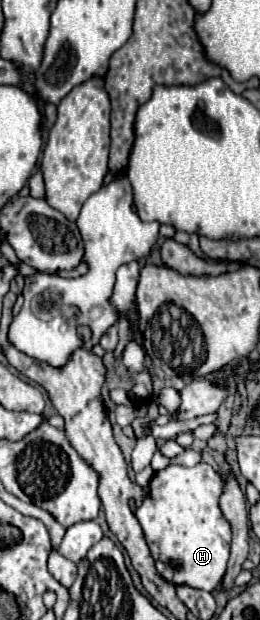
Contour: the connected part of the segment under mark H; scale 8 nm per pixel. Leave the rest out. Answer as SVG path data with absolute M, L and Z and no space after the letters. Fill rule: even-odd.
M208 463L194 467L168 465L154 473L148 495L136 509L136 519L152 551L156 569L166 581L204 591L214 591L220 585L230 555L230 523L218 503L222 491L222 475ZM160 561L166 569L160 569Z

